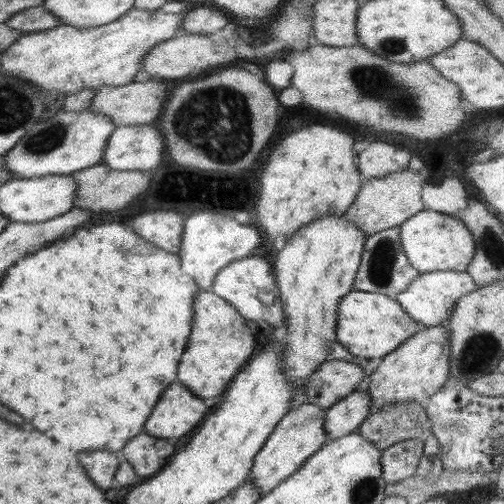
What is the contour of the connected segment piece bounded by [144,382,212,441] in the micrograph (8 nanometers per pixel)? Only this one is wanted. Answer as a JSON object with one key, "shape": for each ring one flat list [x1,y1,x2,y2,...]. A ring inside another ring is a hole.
{"shape":[[170,384,146,420,144,432,162,439,176,440,200,423,212,411,202,398,194,396,184,384]]}

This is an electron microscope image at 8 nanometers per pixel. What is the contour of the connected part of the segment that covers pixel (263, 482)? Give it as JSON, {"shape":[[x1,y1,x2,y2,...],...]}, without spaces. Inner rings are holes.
{"shape":[[304,402,290,408,290,410,278,421,270,437,262,445,260,452,254,457,253,467,249,474,249,480,257,486,262,496,284,482,285,478,292,476,322,445,329,439,324,429,325,414,327,409,315,404]]}

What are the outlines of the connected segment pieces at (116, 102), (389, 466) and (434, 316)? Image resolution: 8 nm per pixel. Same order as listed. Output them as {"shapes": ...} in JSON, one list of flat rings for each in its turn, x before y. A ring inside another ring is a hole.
{"shapes":[[[151,77,145,82,132,81,124,86,102,86,98,88,93,94,88,109,98,114,105,114,116,127,151,124,155,123,152,120,156,120,156,116,160,117,164,100,166,100,164,80,161,77]],[[406,439,390,445,381,452,382,478,386,484,396,484,415,476,425,442]],[[466,271,425,272,419,273,410,287,397,296,397,301,416,323,420,323,423,327,432,327,444,324,451,315,458,299,476,291,477,288,477,284]]]}

